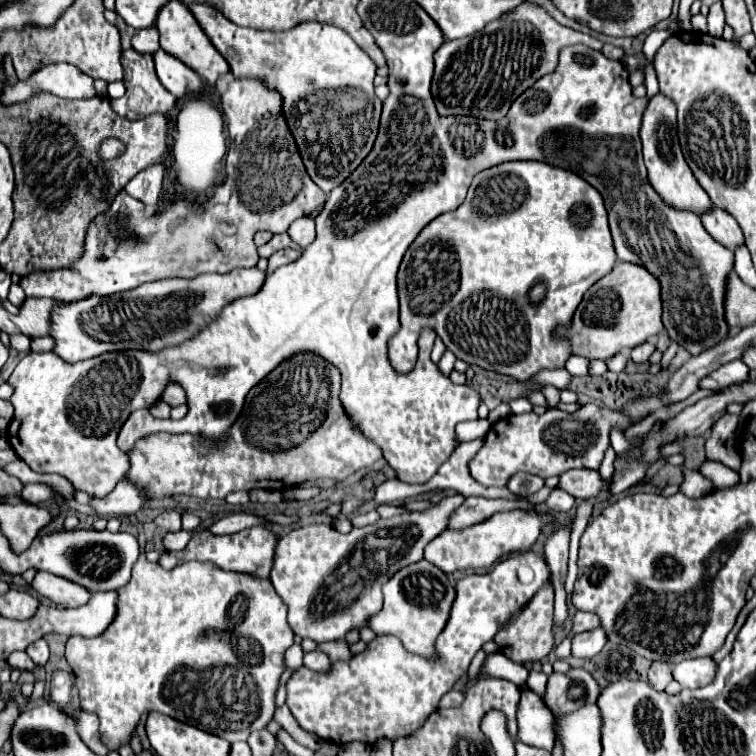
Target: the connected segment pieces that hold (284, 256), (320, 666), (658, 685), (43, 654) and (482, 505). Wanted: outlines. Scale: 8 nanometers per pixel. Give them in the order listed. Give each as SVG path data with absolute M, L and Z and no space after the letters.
M290 248L276 251L272 257L268 259L268 269L266 269L266 275L270 275L272 271L276 271L276 269L278 269L278 267L282 267L282 265L288 265L288 263L296 261L300 255L301 252Z
M314 649L310 653L304 653L304 665L312 671L328 671L330 669L330 659L326 653Z
M652 663L650 671L648 671L648 681L652 685L652 689L656 691L664 691L666 685L672 681L672 667L668 663Z
M38 639L36 643L32 643L32 645L26 649L26 653L32 657L32 661L34 661L36 665L46 665L46 661L48 661L48 645L46 645L44 639Z
M466 497L464 505L452 515L450 519L450 529L464 529L468 525L480 523L484 519L488 519L494 513L502 513L502 511L514 511L514 509L526 509L532 511L534 505L526 503L526 501L510 501L510 499L486 499L486 497Z

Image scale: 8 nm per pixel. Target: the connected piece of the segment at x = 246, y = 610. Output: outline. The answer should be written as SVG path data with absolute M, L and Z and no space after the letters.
M140 553L138 561L132 567L130 583L118 589L118 613L116 613L114 623L98 639L88 639L88 637L80 637L80 635L70 637L66 643L66 659L76 673L80 705L82 705L82 709L92 711L100 717L100 735L112 751L118 751L118 747L122 743L130 741L130 735L136 729L140 717L150 711L160 711L182 723L196 725L198 729L204 729L212 735L218 735L218 737L234 743L234 741L246 741L252 731L266 729L266 725L274 719L274 711L276 711L274 699L276 699L276 691L278 691L278 681L286 669L284 653L292 643L294 643L294 633L286 621L286 605L276 595L276 589L272 587L270 579L254 579L254 577L242 575L242 573L228 573L228 571L222 571L220 567L216 567L214 563L196 563L196 561L184 563L172 571L166 571L158 563L150 563L146 559L146 555Z

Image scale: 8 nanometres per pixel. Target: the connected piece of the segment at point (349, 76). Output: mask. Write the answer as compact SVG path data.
M190 5L190 9L198 19L198 23L202 25L204 33L208 35L208 39L212 41L212 45L228 61L230 71L236 79L260 79L268 89L280 93L284 119L290 127L290 133L296 139L300 157L312 181L322 191L326 191L326 195L334 187L342 185L344 179L348 179L350 173L370 153L378 133L382 101L374 95L372 81L374 81L376 65L372 63L372 59L346 35L345 31L334 25L304 21L284 33L252 31L252 29L232 25L220 11L208 5Z

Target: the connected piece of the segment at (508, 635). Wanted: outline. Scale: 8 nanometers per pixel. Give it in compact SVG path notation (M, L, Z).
M546 583L536 597L528 603L526 609L520 611L520 615L516 617L516 621L508 627L502 627L500 633L496 635L496 645L502 649L502 653L516 661L516 663L524 663L524 661L542 661L550 655L552 647L554 647L554 633L552 633L552 611L554 611L554 591L552 591L552 583Z

